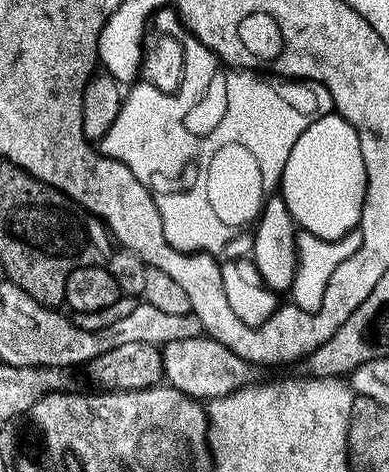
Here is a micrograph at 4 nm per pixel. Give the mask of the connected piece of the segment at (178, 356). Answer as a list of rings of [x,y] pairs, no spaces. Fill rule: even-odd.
[[[204,334],[164,345],[161,354],[168,387],[178,388],[180,392],[186,392],[202,402],[231,394],[254,379],[254,365],[248,364],[239,358],[239,354],[227,350],[227,346]]]

